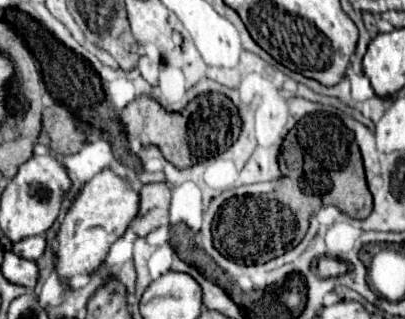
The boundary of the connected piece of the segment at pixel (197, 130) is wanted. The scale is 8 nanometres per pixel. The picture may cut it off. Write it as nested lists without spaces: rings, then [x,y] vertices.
[[[215,95],[215,99],[197,97],[183,109],[183,113],[167,113],[157,101],[149,97],[139,97],[119,113],[119,121],[129,141],[137,141],[143,147],[159,147],[163,157],[177,169],[197,165],[227,151],[241,131],[237,109],[223,95]]]

